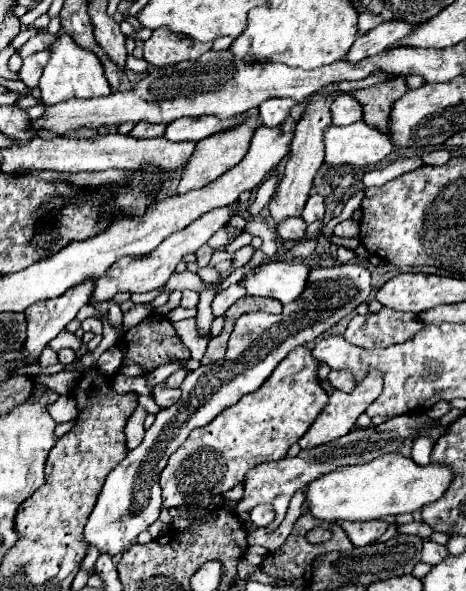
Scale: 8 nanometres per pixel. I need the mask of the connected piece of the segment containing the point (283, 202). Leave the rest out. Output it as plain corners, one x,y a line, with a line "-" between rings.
334,92
334,94
312,94
308,98
306,112
304,112
302,120
296,124
296,132
294,132
294,140
292,140
292,154
290,154
290,160
286,164
284,178
280,180
276,192
270,200
270,210
272,210
274,222
280,222
282,218
288,218
288,216
300,216
302,214
302,208
310,196
314,176
324,162
324,132
332,124
330,104
334,102
336,96
338,94

